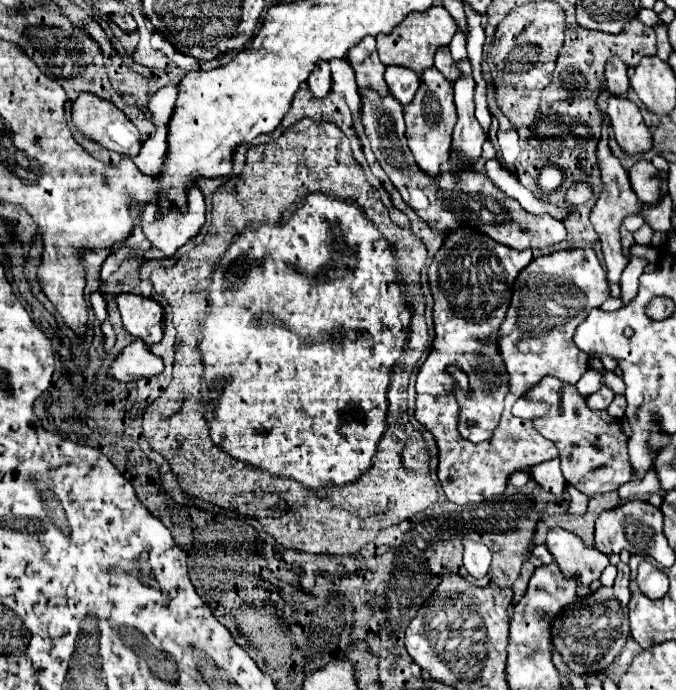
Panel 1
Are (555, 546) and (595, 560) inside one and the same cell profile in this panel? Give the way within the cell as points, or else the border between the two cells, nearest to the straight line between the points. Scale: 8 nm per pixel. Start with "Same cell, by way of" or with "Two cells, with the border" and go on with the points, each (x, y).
Same cell, by way of (575, 555)

